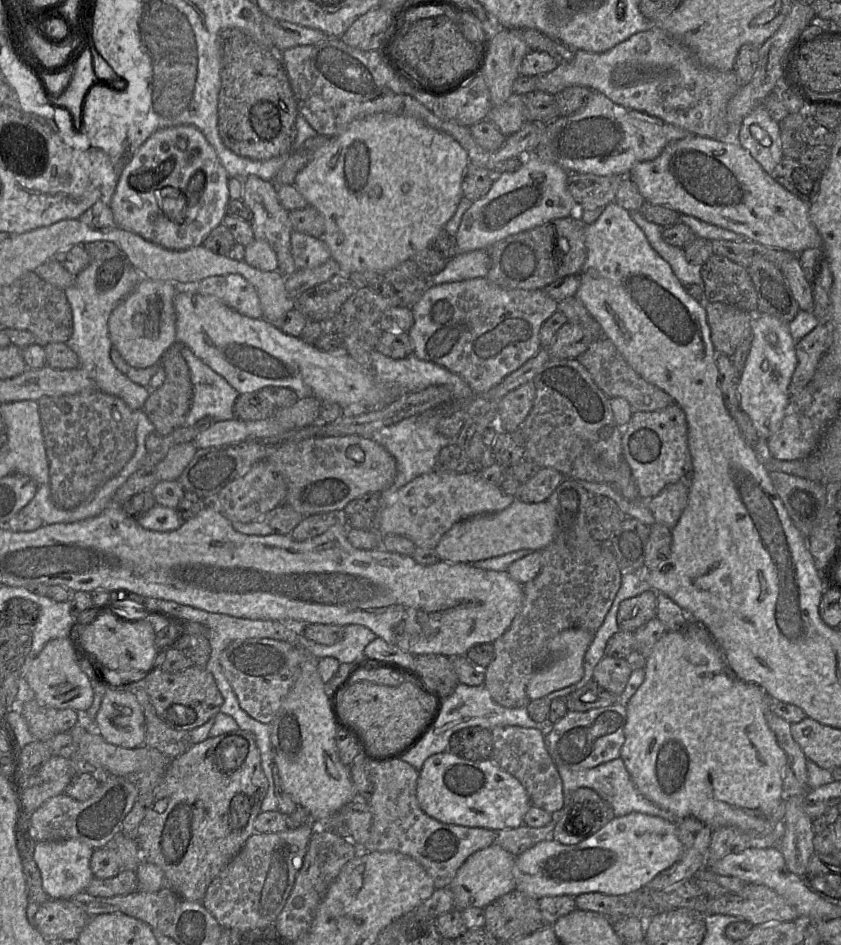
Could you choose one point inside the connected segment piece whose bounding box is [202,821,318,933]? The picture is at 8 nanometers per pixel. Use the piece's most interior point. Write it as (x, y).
(250, 892)

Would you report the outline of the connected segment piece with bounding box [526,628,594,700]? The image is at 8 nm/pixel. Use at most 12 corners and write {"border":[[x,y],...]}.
{"border":[[568,628],[548,642],[549,662],[527,685],[530,700],[579,682],[594,633]]}

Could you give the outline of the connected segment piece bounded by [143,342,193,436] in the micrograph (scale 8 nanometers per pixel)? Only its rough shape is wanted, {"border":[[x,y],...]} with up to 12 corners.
{"border":[[175,342],[143,410],[162,436],[185,425],[193,386]]}

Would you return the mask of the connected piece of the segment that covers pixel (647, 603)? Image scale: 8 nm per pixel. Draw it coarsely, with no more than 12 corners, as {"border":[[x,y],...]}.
{"border":[[647,590],[623,600],[619,629],[634,632],[657,617],[657,593]]}

